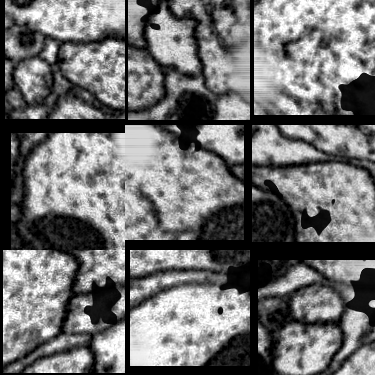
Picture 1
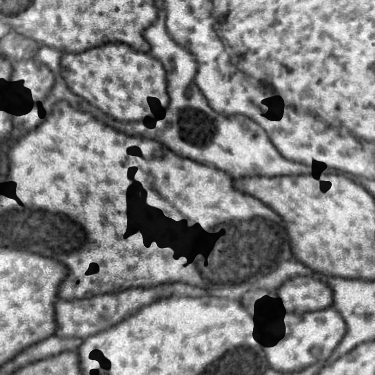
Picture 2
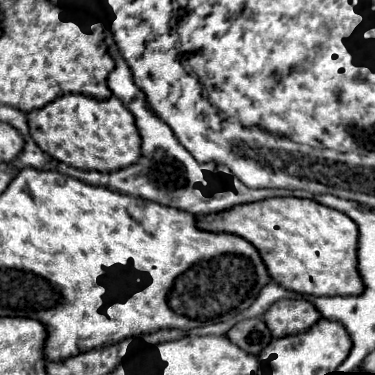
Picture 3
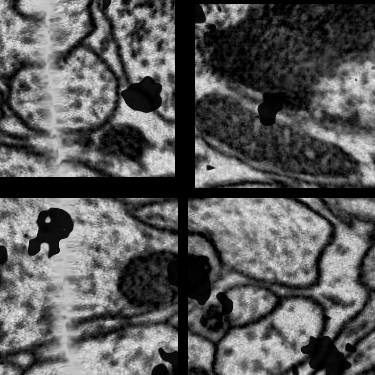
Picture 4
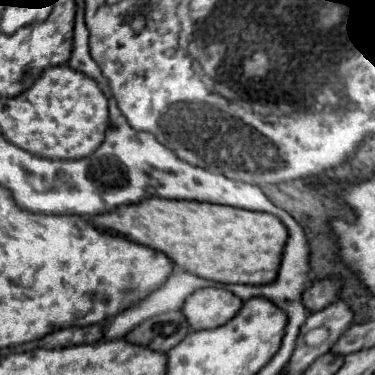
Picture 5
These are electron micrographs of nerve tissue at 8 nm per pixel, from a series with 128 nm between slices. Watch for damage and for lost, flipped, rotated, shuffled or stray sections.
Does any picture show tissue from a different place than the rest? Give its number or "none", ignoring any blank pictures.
none

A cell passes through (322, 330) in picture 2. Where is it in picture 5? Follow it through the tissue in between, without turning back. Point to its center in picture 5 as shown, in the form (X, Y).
(217, 359)

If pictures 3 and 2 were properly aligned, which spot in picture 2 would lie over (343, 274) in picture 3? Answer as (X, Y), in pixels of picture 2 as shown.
(349, 254)

